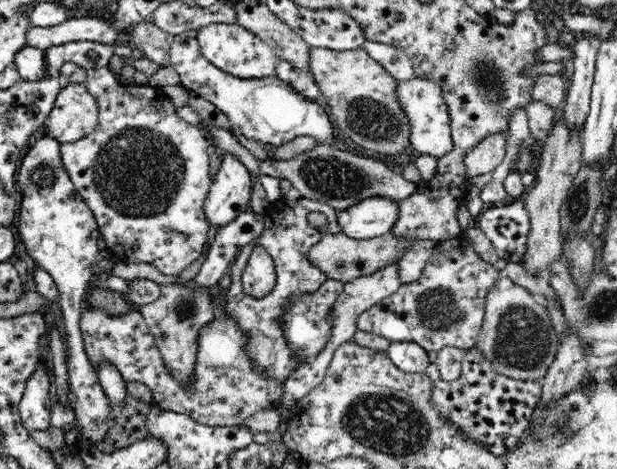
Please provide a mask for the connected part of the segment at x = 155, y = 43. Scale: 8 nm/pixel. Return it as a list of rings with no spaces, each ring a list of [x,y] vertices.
[[[151,18],[143,19],[135,23],[129,30],[136,48],[138,48],[145,57],[156,62],[161,67],[169,67],[170,60],[168,50],[174,35],[161,30]]]

